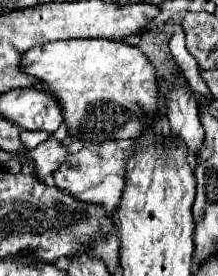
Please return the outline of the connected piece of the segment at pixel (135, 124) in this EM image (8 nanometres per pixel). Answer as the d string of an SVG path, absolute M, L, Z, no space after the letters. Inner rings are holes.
M78 38L78 40L56 40L48 44L40 44L24 52L20 60L20 68L24 74L34 76L38 80L38 90L50 92L56 96L66 130L72 138L80 140L120 140L120 138L136 138L142 130L144 116L156 116L156 70L148 62L148 58L134 46L124 44L122 40L106 40L106 38Z

